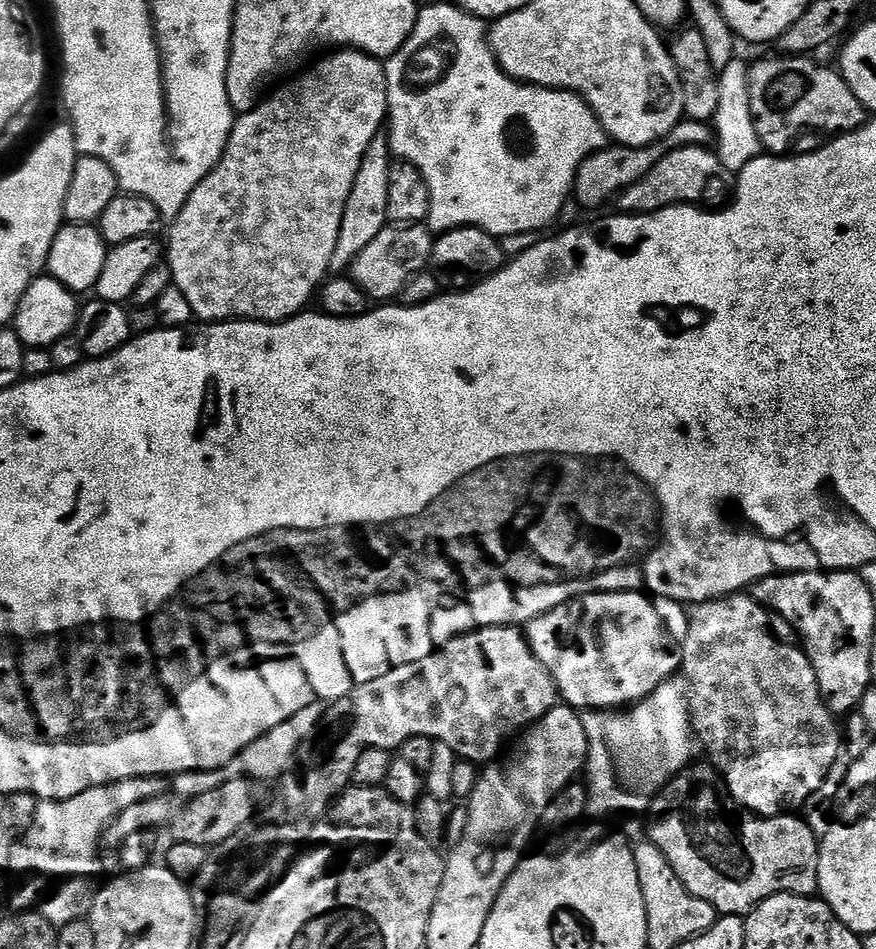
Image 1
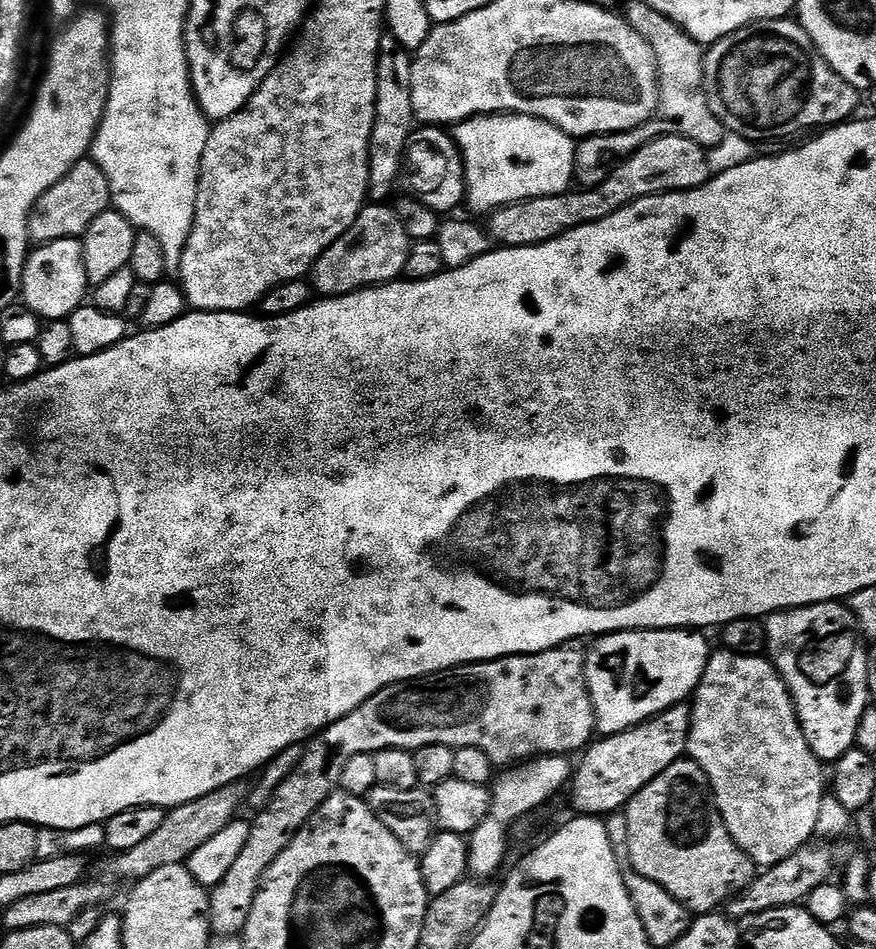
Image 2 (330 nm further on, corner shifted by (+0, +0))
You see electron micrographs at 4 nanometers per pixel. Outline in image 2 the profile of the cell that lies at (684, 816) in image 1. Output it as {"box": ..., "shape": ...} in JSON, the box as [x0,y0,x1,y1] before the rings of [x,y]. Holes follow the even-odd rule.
{"box":[624,758,758,913],"shape":[[[690,758],[675,760],[658,774],[658,778],[642,786],[642,790],[628,801],[624,817],[628,827],[628,853],[634,870],[642,874],[642,878],[658,882],[658,886],[678,898],[689,913],[715,913],[719,904],[720,907],[725,905],[758,875],[758,865],[730,838],[713,801],[706,774]]]}

